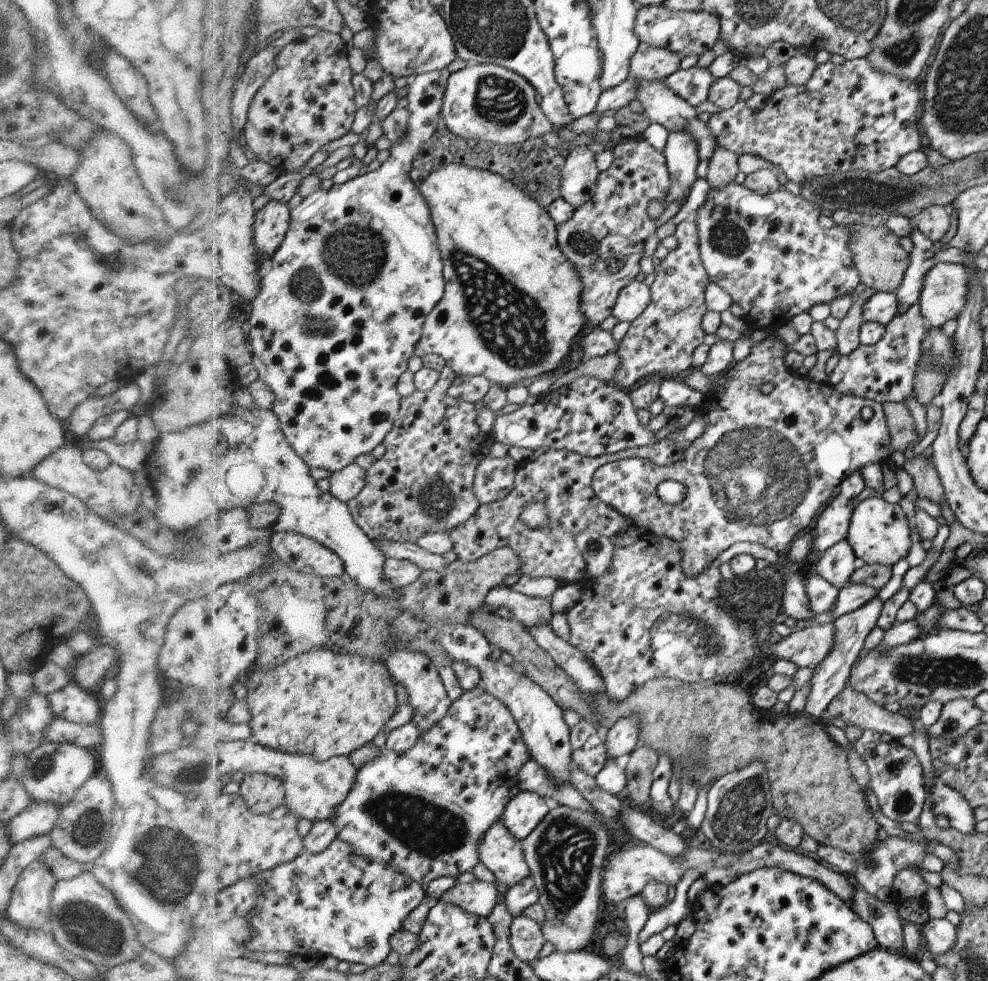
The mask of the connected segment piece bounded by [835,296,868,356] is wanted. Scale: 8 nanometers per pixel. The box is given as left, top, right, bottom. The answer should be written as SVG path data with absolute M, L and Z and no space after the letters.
M860 296L848 310L848 314L840 321L839 327L835 330L836 335L836 351L840 356L848 356L854 352L859 342L860 327L865 320L862 318L862 306L866 302L868 296Z

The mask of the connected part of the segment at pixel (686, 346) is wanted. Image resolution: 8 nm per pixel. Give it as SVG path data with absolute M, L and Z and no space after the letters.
M693 218L682 221L677 225L675 235L678 238L678 248L669 251L657 266L656 272L654 272L655 280L650 285L650 304L638 318L630 323L626 335L620 341L620 346L615 352L620 357L620 366L612 381L624 391L630 390L636 382L640 382L648 376L654 376L654 374L660 375L662 380L678 378L680 372L690 369L694 348L704 342L705 333L700 324L706 314L705 290L711 279L703 264L703 259L699 255L698 224Z

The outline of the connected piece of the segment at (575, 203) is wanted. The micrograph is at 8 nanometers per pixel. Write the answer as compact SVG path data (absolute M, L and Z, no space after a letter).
M580 145L565 156L560 196L574 209L583 207L596 194L599 171L594 154L588 145Z

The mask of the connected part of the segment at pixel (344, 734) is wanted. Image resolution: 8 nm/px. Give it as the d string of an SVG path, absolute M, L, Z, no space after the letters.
M327 646L321 648L315 648L308 654L302 654L298 658L292 658L288 664L282 664L278 668L272 668L272 670L262 670L260 667L254 668L253 672L246 680L249 688L248 708L251 712L250 726L254 728L254 739L260 744L279 750L280 752L287 752L288 754L312 754L316 760L320 762L326 762L331 758L339 756L351 756L356 750L364 748L367 744L374 743L376 738L380 736L380 733L384 732L387 728L388 722L396 716L396 713L400 708L400 699L398 688L396 688L397 680L391 669L380 662L370 662L363 656L354 656L354 654L338 654Z

